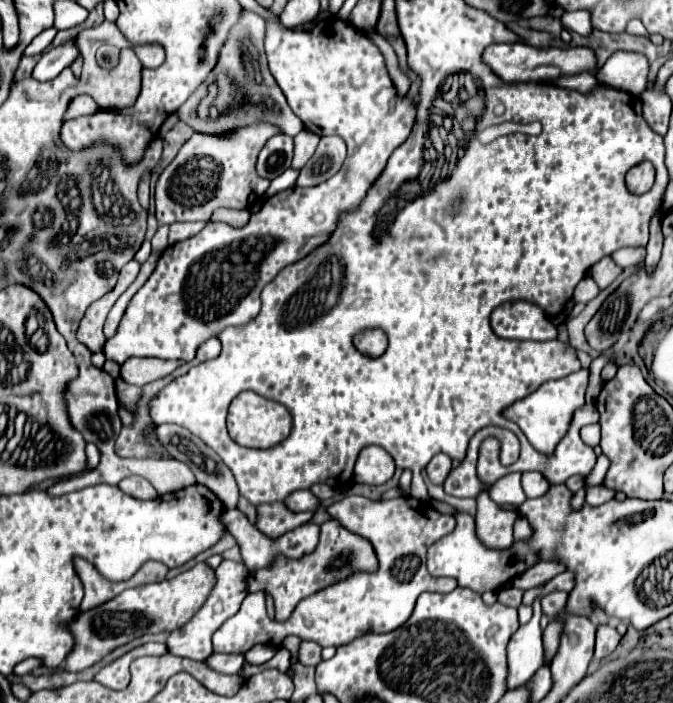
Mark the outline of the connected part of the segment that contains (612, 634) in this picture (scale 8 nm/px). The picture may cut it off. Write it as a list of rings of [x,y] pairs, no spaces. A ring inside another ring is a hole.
[[[610,623],[610,625],[598,625],[598,629],[596,629],[596,653],[594,653],[594,657],[602,659],[602,657],[610,655],[616,649],[618,643],[620,643],[620,633],[616,631],[614,623]]]

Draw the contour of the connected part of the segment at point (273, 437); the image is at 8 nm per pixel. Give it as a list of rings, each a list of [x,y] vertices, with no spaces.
[[[246,391],[246,393],[240,393],[230,405],[228,431],[238,445],[252,447],[252,449],[270,449],[278,445],[282,439],[286,439],[290,429],[292,429],[292,417],[288,409],[276,401],[264,399],[262,395]]]

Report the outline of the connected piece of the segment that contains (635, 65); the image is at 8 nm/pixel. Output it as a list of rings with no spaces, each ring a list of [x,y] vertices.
[[[616,51],[596,73],[596,79],[602,85],[612,85],[614,89],[632,95],[640,95],[646,89],[646,77],[648,77],[648,59],[640,53],[626,53],[626,51]]]

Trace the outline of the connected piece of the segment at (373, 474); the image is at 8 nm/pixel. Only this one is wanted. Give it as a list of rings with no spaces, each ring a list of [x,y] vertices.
[[[366,447],[354,469],[354,481],[356,483],[368,483],[368,485],[382,485],[394,475],[394,463],[392,457],[378,447]]]

